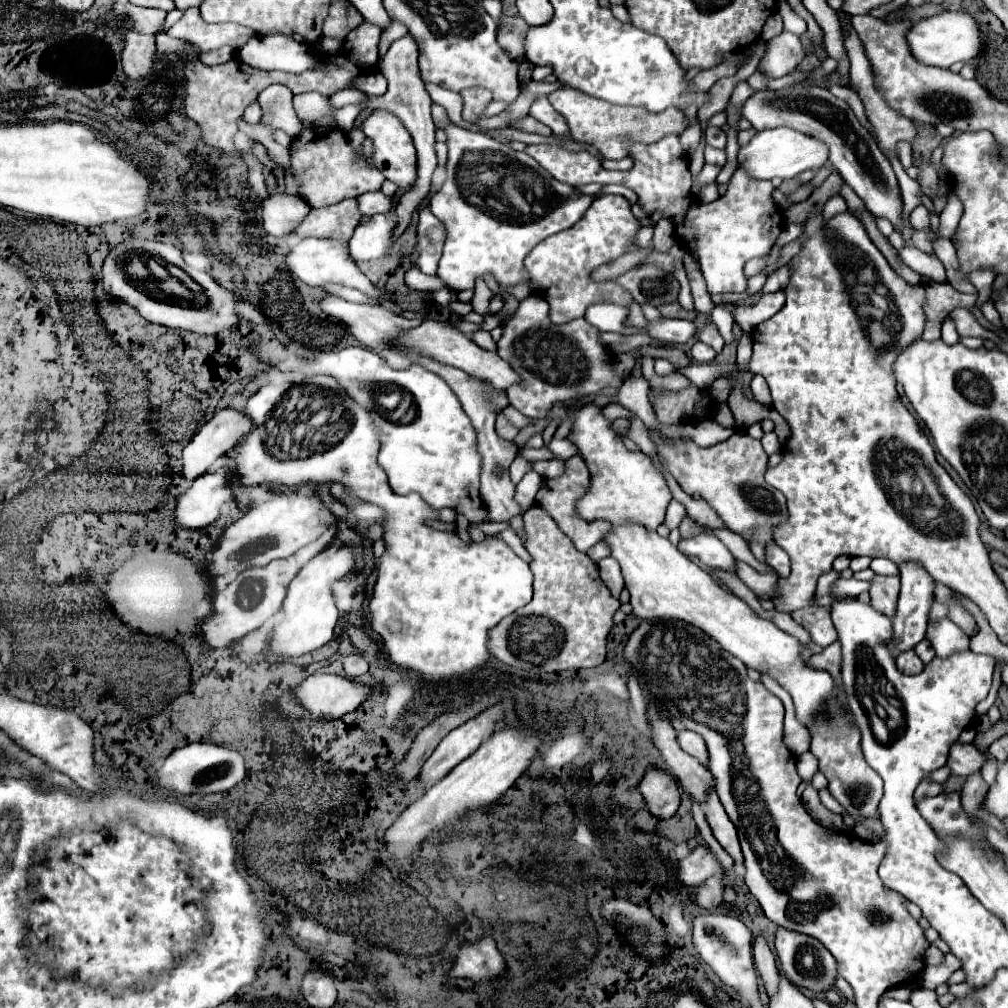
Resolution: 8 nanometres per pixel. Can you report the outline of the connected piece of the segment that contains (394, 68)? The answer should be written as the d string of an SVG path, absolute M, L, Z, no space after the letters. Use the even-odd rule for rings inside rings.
M404 35L400 39L396 39L390 49L386 51L386 55L378 61L378 69L382 69L384 77L388 79L388 91L381 96L365 95L362 105L346 105L346 107L340 107L338 113L334 113L334 121L336 125L342 129L342 131L350 131L350 127L354 125L358 113L362 109L388 109L390 113L394 113L396 117L400 117L400 121L404 123L404 127L410 131L412 139L414 139L414 145L416 145L416 151L418 151L418 179L414 183L412 189L408 189L398 205L396 205L396 219L398 219L398 225L394 229L394 239L398 239L402 235L402 231L408 227L410 223L410 217L412 217L412 211L418 207L418 203L428 195L430 191L430 179L432 179L432 173L438 165L438 159L436 159L436 151L434 151L434 123L432 123L432 115L430 115L430 107L432 107L432 99L424 87L424 81L420 79L420 69L418 69L418 45L416 41L410 37L410 35Z

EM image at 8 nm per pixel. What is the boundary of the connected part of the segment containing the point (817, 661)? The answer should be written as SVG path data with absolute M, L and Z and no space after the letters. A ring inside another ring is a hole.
M838 641L828 645L822 653L816 653L810 657L810 665L818 669L826 669L828 673L832 673L832 677L836 677L838 683L840 683L840 661L842 661L842 651Z

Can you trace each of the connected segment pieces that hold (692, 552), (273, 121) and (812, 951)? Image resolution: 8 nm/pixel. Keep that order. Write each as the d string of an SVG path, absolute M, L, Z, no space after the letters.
M705 530L689 539L681 539L678 549L686 556L698 557L702 563L712 565L714 569L736 573L736 559L728 547Z
M270 85L257 100L262 109L262 124L283 130L292 137L299 135L301 123L293 107L293 94L286 86Z
M778 927L776 931L776 951L780 957L780 971L784 977L788 977L790 983L796 987L808 991L808 993L822 993L834 987L836 979L836 961L828 953L828 949L814 937L808 937L804 933L796 933L784 927Z

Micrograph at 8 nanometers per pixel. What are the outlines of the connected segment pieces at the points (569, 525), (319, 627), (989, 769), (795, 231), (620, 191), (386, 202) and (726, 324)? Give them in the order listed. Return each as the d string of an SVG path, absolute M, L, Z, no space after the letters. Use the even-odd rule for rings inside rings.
M572 457L566 461L566 471L562 477L556 477L556 479L546 479L544 481L544 487L540 489L540 493L536 495L536 505L540 505L542 509L550 511L554 521L558 523L558 527L568 535L572 537L574 545L580 549L580 551L588 551L592 545L596 545L598 541L602 541L602 537L606 535L606 529L610 529L612 525L608 521L602 521L602 519L594 519L594 521L586 521L578 515L576 511L576 501L580 497L584 497L590 489L590 473L584 465L584 461L580 457Z
M350 545L328 547L312 557L298 573L298 577L290 583L288 597L284 601L282 611L274 623L274 633L270 639L272 653L278 659L296 659L304 653L320 649L334 637L334 627L338 621L338 609L334 605L332 585L352 571L356 563L356 555Z
M984 753L986 757L988 757L988 763L982 767L982 777L988 781L988 785L992 787L994 783L996 783L996 773L998 773L998 769L996 769L996 761L994 761L994 757L990 757L990 753Z
M792 223L792 225L784 227L784 229L782 229L782 233L778 235L778 241L774 241L774 247L784 247L786 243L790 243L790 241L798 239L798 237L800 237L800 233L802 233L802 225Z
M611 184L611 185L605 185L602 188L602 191L600 193L597 193L596 196L600 197L600 195L605 195L605 194L617 194L617 195L622 195L631 204L635 204L638 200L637 195L630 189L623 187L623 186L618 186L616 184Z
M372 191L364 193L358 197L358 205L364 215L378 215L378 213L388 213L394 207L394 197L384 195L382 191Z
M716 305L716 307L712 309L712 319L714 319L714 323L716 323L720 335L724 337L724 341L726 341L726 343L732 343L732 339L734 339L734 337L732 337L734 317L732 317L730 309L724 307L724 305Z

